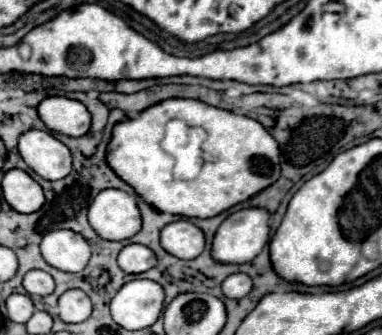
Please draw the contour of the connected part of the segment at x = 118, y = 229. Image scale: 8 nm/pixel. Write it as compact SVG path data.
M103 189L89 205L89 225L101 239L129 239L141 229L135 197L121 189Z

